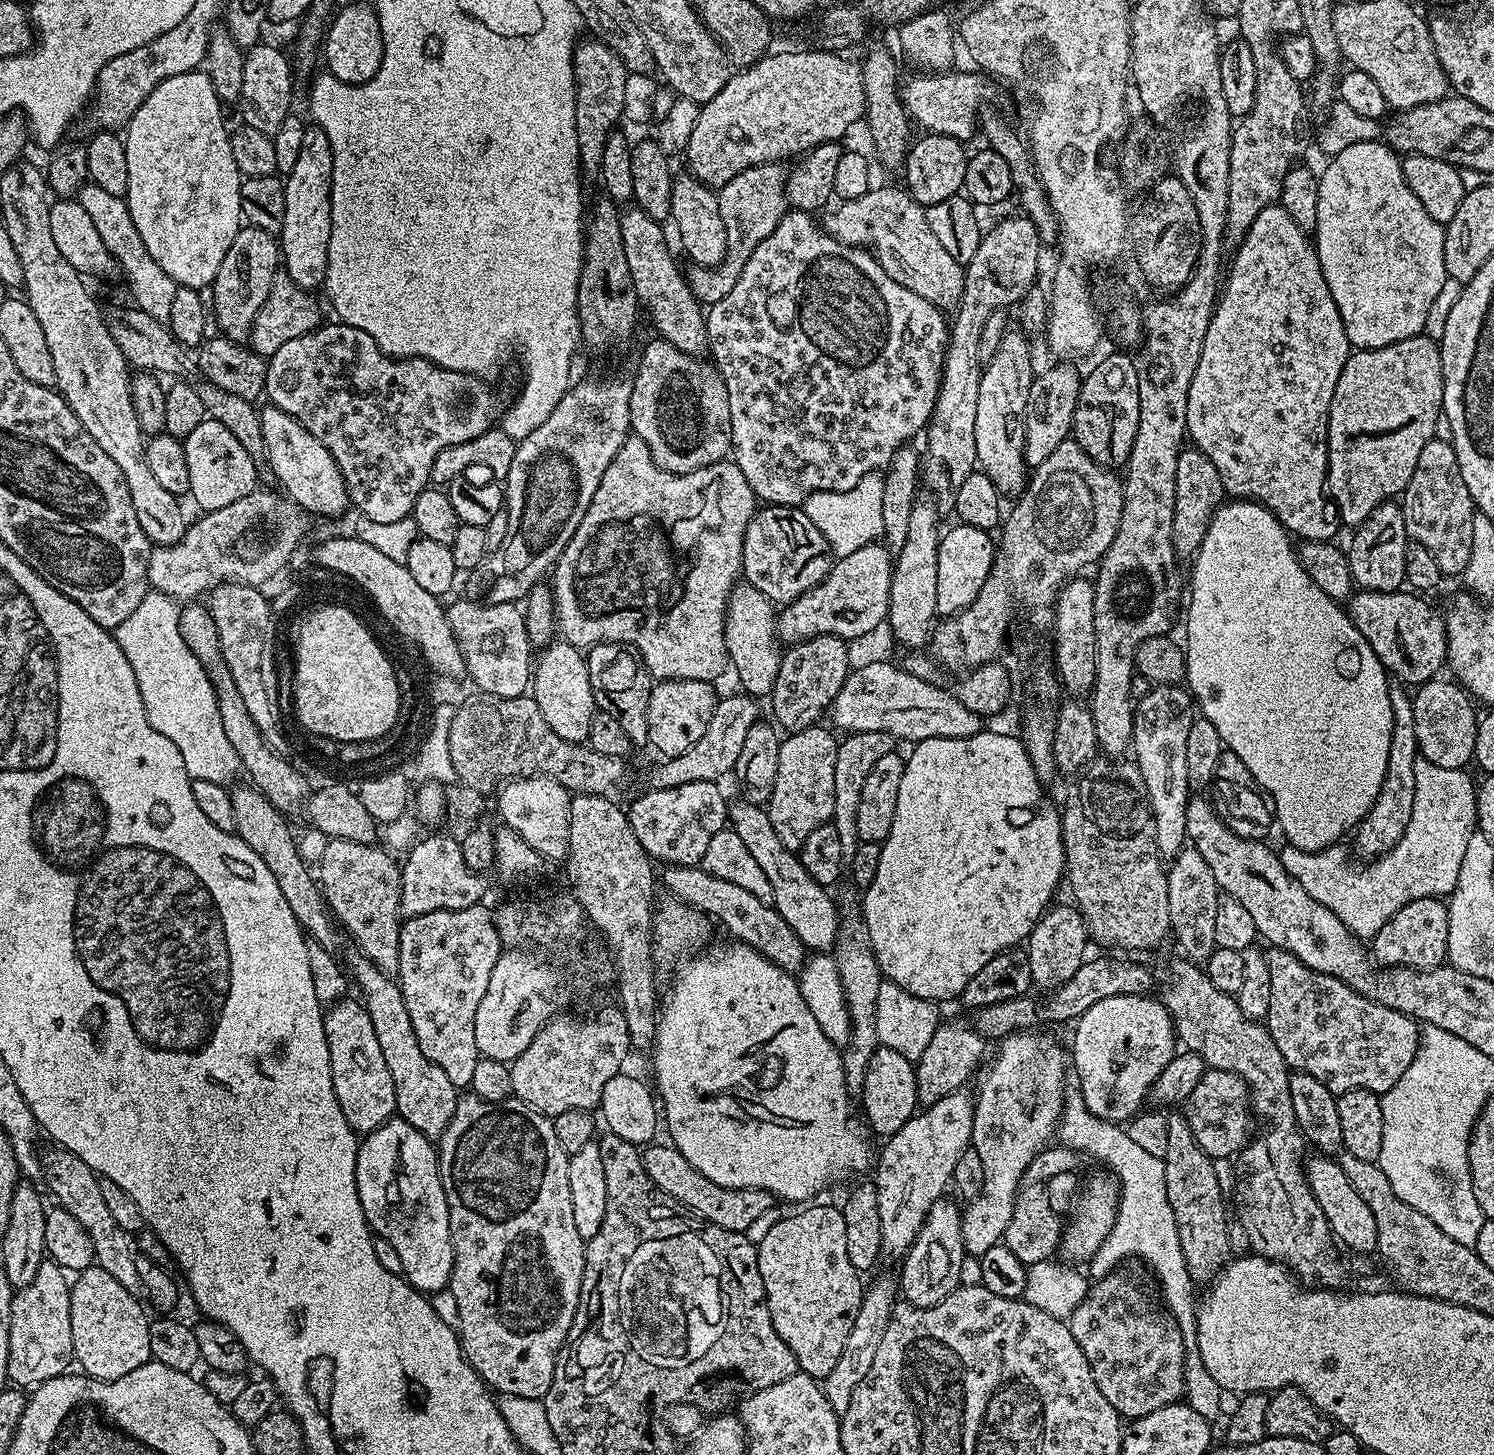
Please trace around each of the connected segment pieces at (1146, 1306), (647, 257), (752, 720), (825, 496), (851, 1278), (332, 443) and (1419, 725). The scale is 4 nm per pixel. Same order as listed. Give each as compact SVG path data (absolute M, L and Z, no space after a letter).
M1124 1270L1101 1275L1101 1280L1089 1287L1087 1298L1066 1323L1070 1334L1074 1334L1074 1342L1082 1346L1082 1354L1086 1354L1086 1362L1090 1362L1094 1382L1098 1390L1102 1390L1106 1402L1114 1406L1120 1417L1134 1421L1139 1416L1184 1400L1184 1339L1171 1315L1161 1310L1158 1304L1156 1309L1155 1302L1134 1281L1128 1280L1126 1273L1120 1271Z
M628 206L621 211L622 246L626 249L626 262L630 265L630 278L634 282L636 299L640 301L643 311L652 319L656 327L655 335L659 339L670 342L682 350L682 354L690 354L697 358L709 355L708 322L702 305L697 300L688 281L676 269L676 260L668 249L668 240L664 237L665 225L659 220L650 218L646 210Z
M747 694L728 696L717 699L716 713L710 718L710 726L706 726L706 734L690 746L680 756L670 756L661 759L649 774L649 785L652 788L673 788L686 786L686 782L717 782L723 781L723 776L735 769L738 754L742 754L742 746L746 743L746 734L758 722L756 716L757 701Z
M880 474L864 476L854 490L845 492L813 492L802 507L805 514L822 530L833 557L854 554L854 550L862 550L862 546L877 543L883 537L882 494L884 477Z
M812 1202L793 1216L784 1214L780 1221L769 1230L766 1238L756 1245L758 1254L758 1274L762 1274L762 1286L768 1299L770 1318L778 1338L790 1346L799 1371L808 1376L823 1378L828 1376L838 1363L838 1354L846 1346L846 1334L858 1318L866 1287L861 1273L857 1272L850 1254L846 1254L846 1218L839 1207L832 1204Z
M325 323L310 334L302 334L302 338L293 338L290 342L285 342L279 350L274 350L272 356L267 357L268 369L266 370L264 392L272 399L269 400L271 407L280 408L286 414L290 414L304 429L310 434L314 434L314 438L318 438L318 442L322 442L322 446L326 446L326 450L330 450L330 454L346 482L351 507L357 508L363 519L370 522L402 522L402 518L411 516L414 502L424 493L424 489L429 487L434 458L438 458L438 454L442 454L442 450L446 450L446 446L458 446L458 442L470 442L470 438L478 438L497 423L496 396L484 385L487 383L479 376L446 370L434 362L423 360L417 356L410 360L388 356L380 349L378 342L374 342L374 338L370 338L370 334L366 334L366 330L358 330L349 324L331 323Z
M1437 678L1419 685L1412 696L1414 734L1420 747L1419 755L1434 766L1464 768L1474 760L1474 742L1478 723L1477 705L1459 684L1451 679Z

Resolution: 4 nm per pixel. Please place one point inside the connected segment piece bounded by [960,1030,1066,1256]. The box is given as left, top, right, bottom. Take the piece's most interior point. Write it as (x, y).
(1018, 1106)

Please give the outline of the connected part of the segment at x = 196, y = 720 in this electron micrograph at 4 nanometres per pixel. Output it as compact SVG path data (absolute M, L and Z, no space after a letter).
M148 591L146 598L138 605L138 610L126 618L114 629L118 646L122 646L122 654L126 654L126 662L130 662L130 670L134 670L134 678L138 678L138 690L142 694L142 702L146 710L146 718L150 718L150 726L158 730L158 734L166 734L174 746L178 746L178 754L182 754L182 762L186 765L186 774L191 780L202 782L218 782L231 785L236 775L241 775L242 765L230 738L226 738L226 729L222 726L222 714L218 708L218 698L202 662L190 650L182 638L180 629L181 605L161 592Z

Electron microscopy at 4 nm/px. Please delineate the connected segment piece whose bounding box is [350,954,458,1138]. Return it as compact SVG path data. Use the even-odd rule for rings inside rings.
M353 956L351 979L355 987L356 984L360 987L359 995L364 1008L370 1014L370 1022L374 1022L374 1034L378 1034L378 1046L382 1046L382 1058L386 1058L390 1078L394 1078L395 1115L410 1122L410 1126L414 1126L414 1130L424 1136L439 1138L446 1130L450 1118L454 1116L458 1090L454 1082L446 1078L444 1071L439 1066L434 1066L434 1062L430 1062L426 1054L422 1054L422 1046L418 1046L410 1014L406 1014L406 1002L400 993L399 983L378 970L378 966L374 966L374 962L370 962L365 956Z

